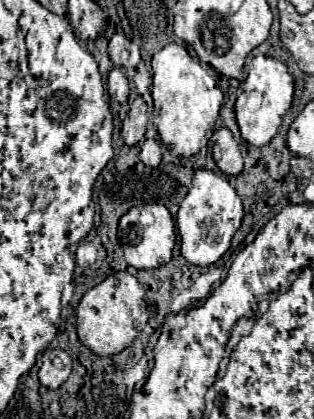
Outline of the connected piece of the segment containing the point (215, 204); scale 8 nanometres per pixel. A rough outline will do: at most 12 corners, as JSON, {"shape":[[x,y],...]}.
{"shape":[[197,171],[177,213],[181,255],[209,267],[241,227],[223,175]]}

